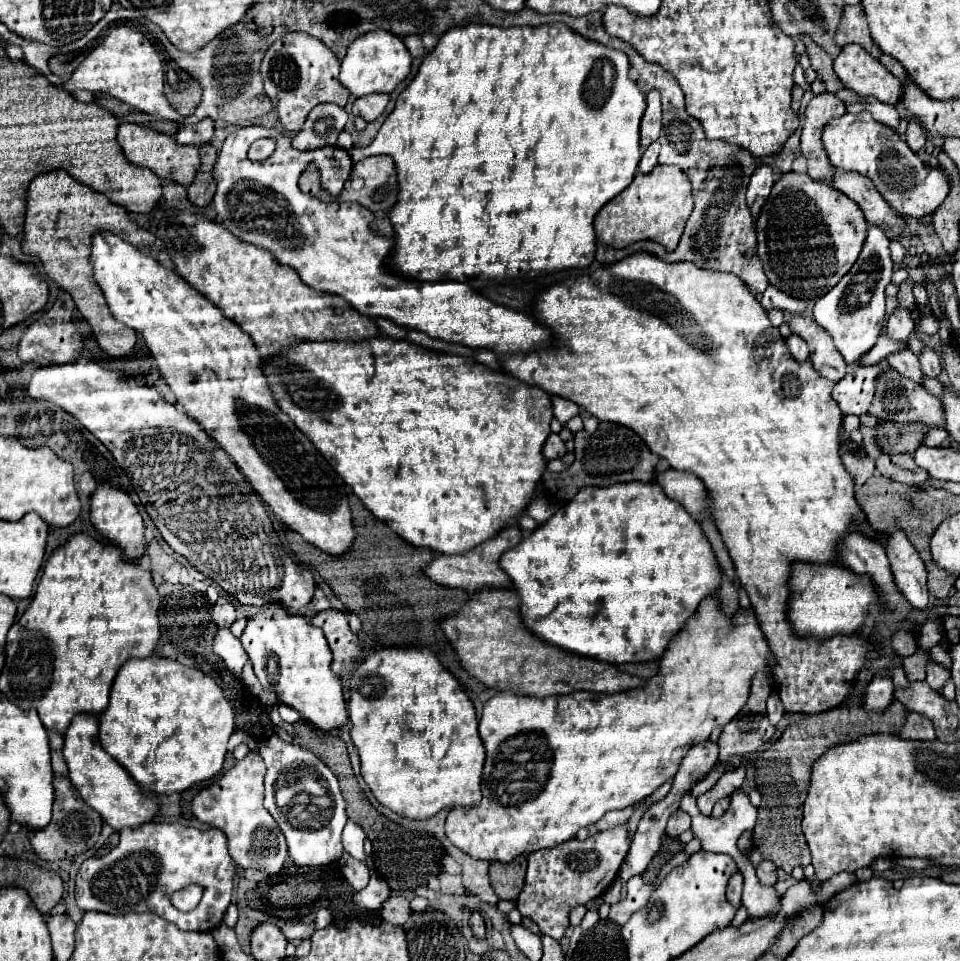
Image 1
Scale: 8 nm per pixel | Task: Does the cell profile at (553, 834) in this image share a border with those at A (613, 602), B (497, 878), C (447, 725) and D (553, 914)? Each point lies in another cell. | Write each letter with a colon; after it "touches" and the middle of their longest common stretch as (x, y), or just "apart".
A: touches (686, 624)
B: touches (510, 860)
C: touches (482, 770)
D: touches (550, 847)

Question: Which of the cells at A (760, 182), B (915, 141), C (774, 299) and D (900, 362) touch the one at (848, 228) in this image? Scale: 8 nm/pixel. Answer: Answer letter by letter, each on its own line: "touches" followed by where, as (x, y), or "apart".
A: touches (765, 203)
B: apart
C: touches (787, 293)
D: apart

